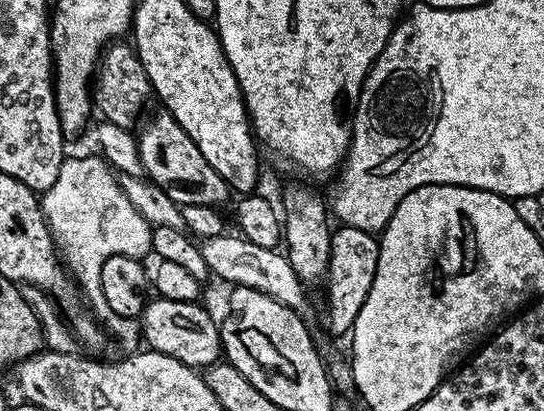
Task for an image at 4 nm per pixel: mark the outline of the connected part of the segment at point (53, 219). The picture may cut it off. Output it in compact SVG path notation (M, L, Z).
M68 156L64 160L57 183L42 194L43 217L47 220L51 238L55 240L67 272L74 277L80 294L93 310L94 316L114 340L116 337L121 344L131 345L135 340L140 340L141 325L136 318L123 316L107 302L105 266L113 255L146 258L151 253L153 226L126 198L115 169L102 156L94 156Z

